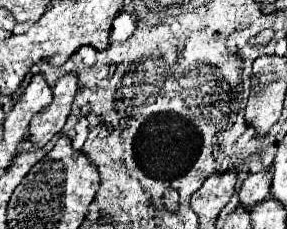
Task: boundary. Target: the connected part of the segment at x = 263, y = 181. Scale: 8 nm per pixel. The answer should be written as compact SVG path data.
M269 170L249 174L239 188L239 208L253 210L269 194Z

